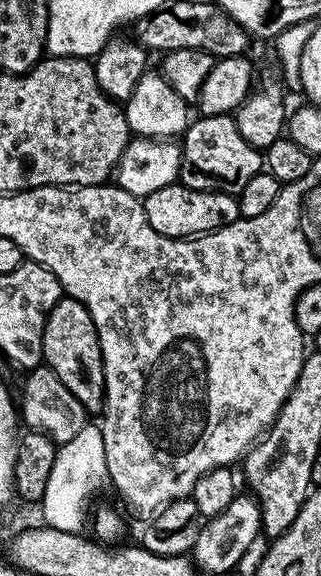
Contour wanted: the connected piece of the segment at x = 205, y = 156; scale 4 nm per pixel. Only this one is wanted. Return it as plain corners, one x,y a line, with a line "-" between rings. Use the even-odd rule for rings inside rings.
218,114
208,118
199,116
196,119
196,122
194,119
181,135
183,151
181,152
179,182
201,192
238,196
241,188
245,188
245,184
249,184
249,180
253,180
253,176
257,176
264,169
264,155
253,144
249,144
249,140
245,140
245,136
241,136
241,132
237,132
237,124
231,114

